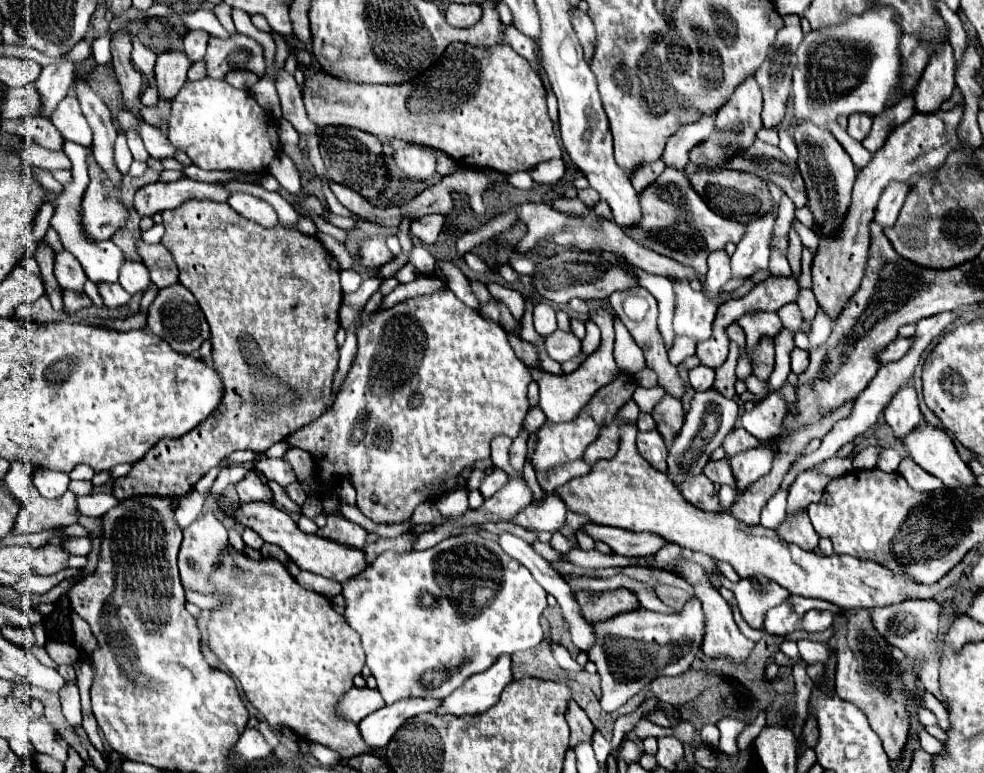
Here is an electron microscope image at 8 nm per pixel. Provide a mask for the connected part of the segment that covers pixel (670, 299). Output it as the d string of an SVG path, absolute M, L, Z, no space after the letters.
M637 269L637 273L639 273L639 285L645 287L647 291L651 291L659 303L659 331L663 335L665 349L669 351L673 347L673 339L675 339L673 325L671 325L673 309L675 309L675 295L673 295L671 281L665 277L659 277L659 275L645 273L641 269Z

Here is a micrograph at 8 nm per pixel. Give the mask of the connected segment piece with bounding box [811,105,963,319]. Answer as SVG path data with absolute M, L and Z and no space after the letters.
M963 105L953 107L949 111L935 113L915 113L909 121L897 125L887 137L885 145L873 155L869 167L863 167L857 173L853 197L849 205L849 215L845 215L845 227L841 227L841 235L837 239L825 239L819 243L819 249L813 259L813 293L819 305L835 319L851 295L857 291L869 251L869 221L873 221L875 205L883 193L883 189L891 181L905 181L921 171L933 171L941 167L947 155L959 147L957 141L957 125L963 117Z

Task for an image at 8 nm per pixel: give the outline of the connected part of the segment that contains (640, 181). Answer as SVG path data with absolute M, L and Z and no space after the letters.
M661 159L655 161L655 163L649 163L649 165L639 167L639 169L635 171L633 179L631 179L637 195L639 195L641 191L645 191L645 187L649 187L649 183L653 183L653 181L663 173L663 169L665 169L665 163L661 163Z

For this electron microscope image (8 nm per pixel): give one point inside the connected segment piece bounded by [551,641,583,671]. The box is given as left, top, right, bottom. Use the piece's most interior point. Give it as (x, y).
(561, 655)

